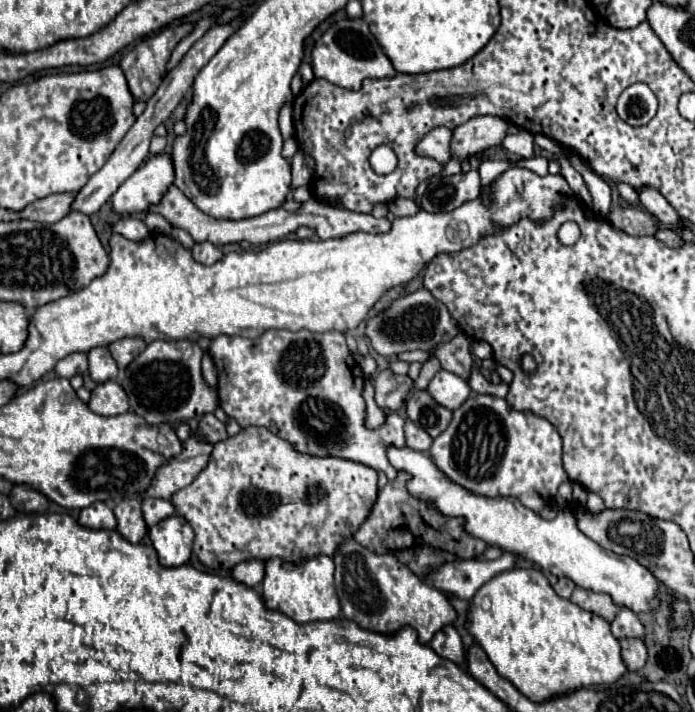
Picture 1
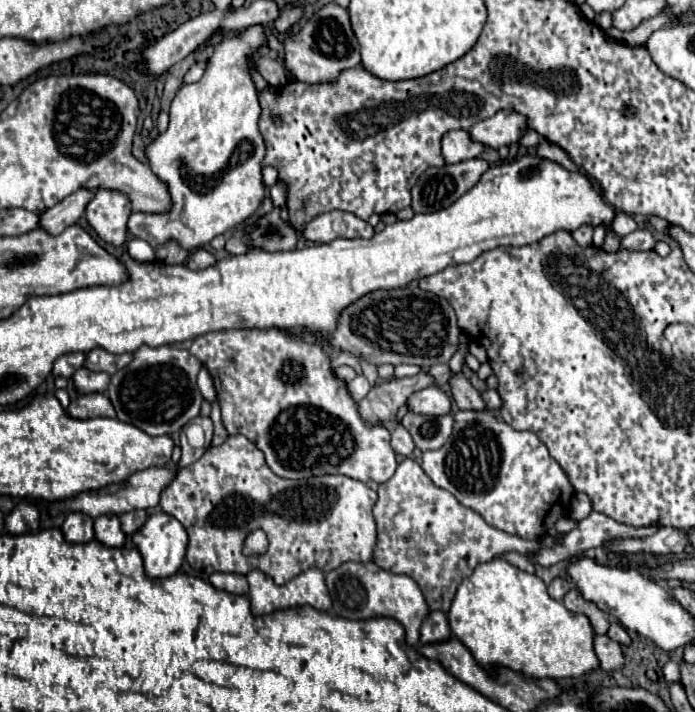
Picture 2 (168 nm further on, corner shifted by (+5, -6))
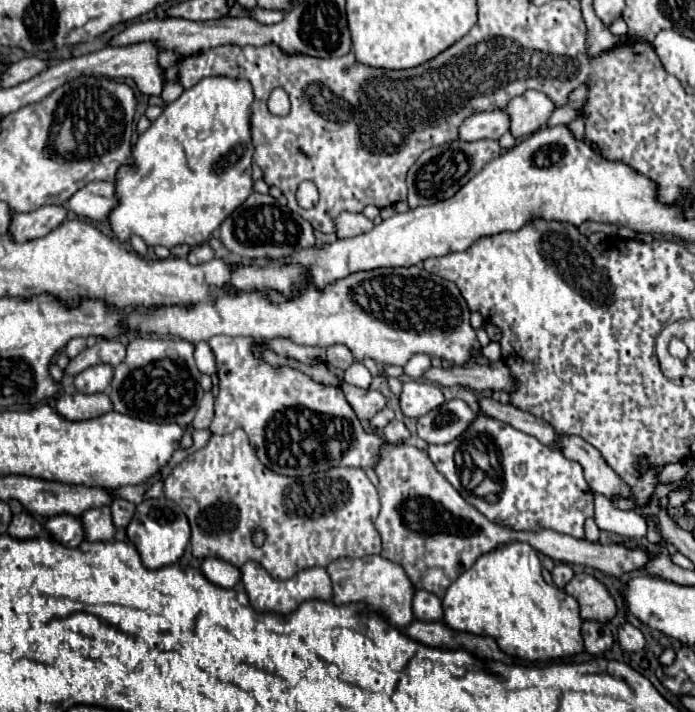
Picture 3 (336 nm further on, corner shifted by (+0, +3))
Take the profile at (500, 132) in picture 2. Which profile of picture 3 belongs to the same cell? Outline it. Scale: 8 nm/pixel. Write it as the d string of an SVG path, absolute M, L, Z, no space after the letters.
M528 90L522 96L512 98L510 104L506 106L506 112L510 114L510 120L512 120L512 126L510 126L512 136L520 138L536 132L548 122L554 108L556 106L552 104L552 100L538 90Z

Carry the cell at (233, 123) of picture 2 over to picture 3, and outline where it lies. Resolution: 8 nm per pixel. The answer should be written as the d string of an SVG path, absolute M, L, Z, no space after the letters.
M210 76L200 80L196 86L192 86L190 90L184 90L182 96L178 100L174 100L172 104L168 104L164 108L164 112L160 114L160 118L156 122L152 122L152 126L138 136L138 142L132 146L132 164L122 164L118 168L116 174L116 198L118 204L116 208L112 208L112 212L108 214L108 224L112 234L118 238L118 242L128 242L130 236L140 236L148 246L166 246L172 248L176 244L188 244L188 246L198 246L202 242L206 242L212 234L212 230L216 230L224 218L238 208L252 192L252 176L250 176L250 164L252 164L252 134L250 134L250 106L252 106L254 94L252 94L252 86L248 80L232 80L226 76Z

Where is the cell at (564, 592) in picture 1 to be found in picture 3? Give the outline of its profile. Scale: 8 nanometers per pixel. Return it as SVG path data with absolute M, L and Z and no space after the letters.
M556 564L550 574L552 574L552 580L554 580L554 584L558 588L564 588L572 580L572 576L574 576L570 564Z

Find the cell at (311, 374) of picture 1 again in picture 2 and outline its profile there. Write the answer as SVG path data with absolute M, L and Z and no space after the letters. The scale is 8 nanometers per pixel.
M281 329L215 331L197 337L189 351L209 369L229 435L241 433L257 443L265 453L267 465L279 477L307 479L313 475L341 473L363 483L369 479L383 483L395 473L397 459L389 443L391 433L387 427L369 425L361 419L357 401L353 401L347 383L333 373L331 357L319 339L305 343L299 335Z

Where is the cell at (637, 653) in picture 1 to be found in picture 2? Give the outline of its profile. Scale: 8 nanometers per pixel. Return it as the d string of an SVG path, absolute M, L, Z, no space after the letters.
M595 635L595 653L605 671L619 671L625 665L625 655L619 643L611 641L607 635Z

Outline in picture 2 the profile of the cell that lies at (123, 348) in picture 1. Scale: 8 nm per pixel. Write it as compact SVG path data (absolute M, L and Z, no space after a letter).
M93 349L93 351L89 351L83 365L91 371L105 371L105 373L113 375L117 369L123 369L123 365L129 365L131 357L133 357L133 353L113 355L113 353L107 353L105 349Z

